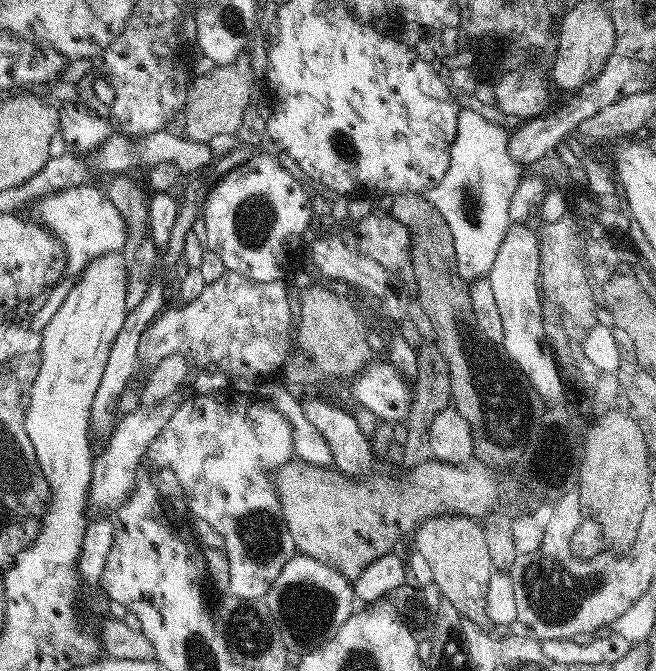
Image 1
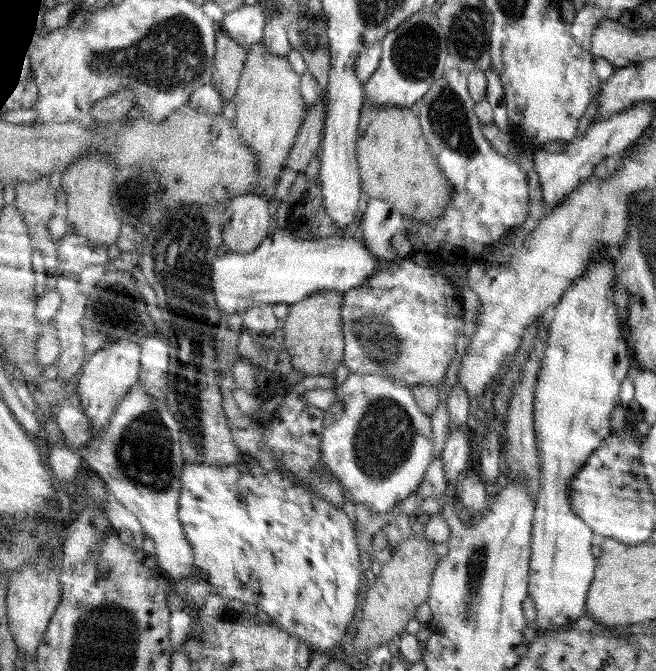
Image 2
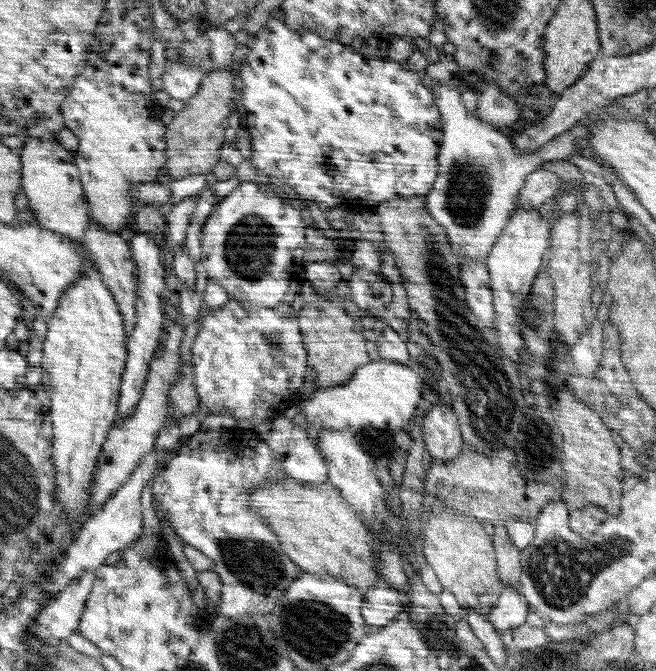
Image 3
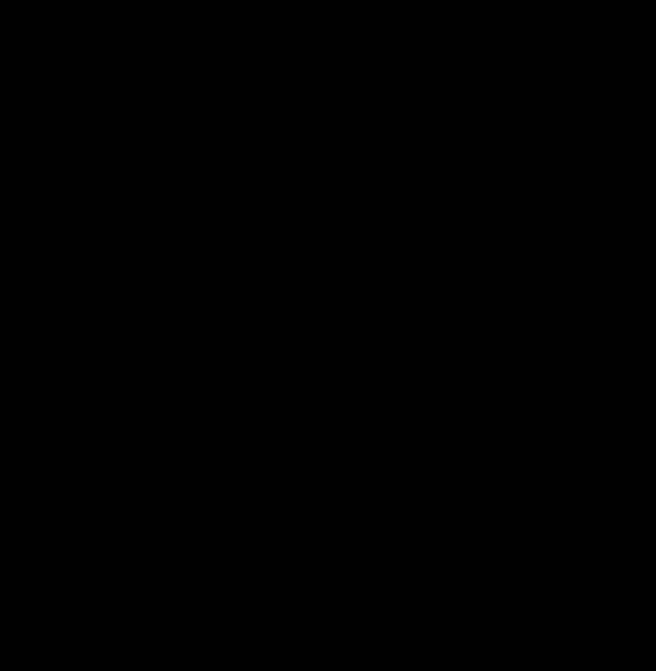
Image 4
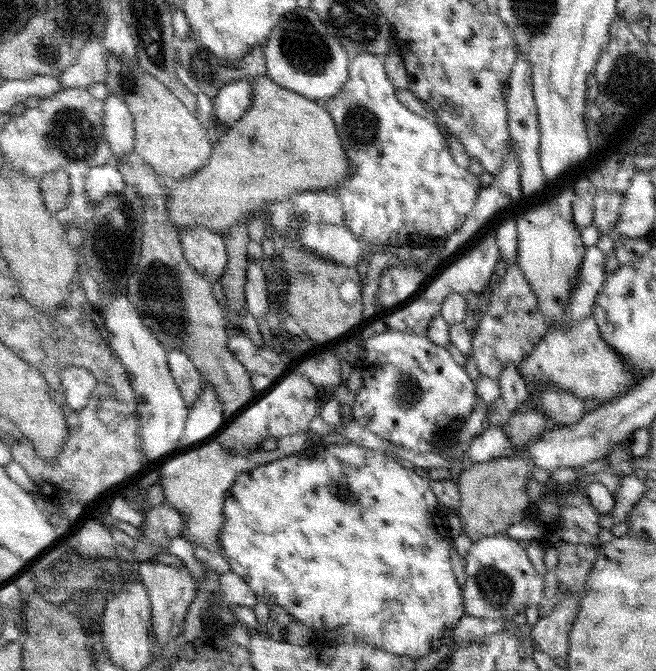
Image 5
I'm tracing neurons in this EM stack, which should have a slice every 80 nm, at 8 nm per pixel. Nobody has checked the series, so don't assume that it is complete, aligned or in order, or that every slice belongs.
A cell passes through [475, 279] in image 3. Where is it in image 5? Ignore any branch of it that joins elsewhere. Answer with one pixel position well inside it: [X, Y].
[189, 381]

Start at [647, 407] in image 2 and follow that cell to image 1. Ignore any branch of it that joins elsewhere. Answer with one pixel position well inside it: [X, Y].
[3, 343]

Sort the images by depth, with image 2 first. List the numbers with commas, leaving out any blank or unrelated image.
2, 3, 1, 5

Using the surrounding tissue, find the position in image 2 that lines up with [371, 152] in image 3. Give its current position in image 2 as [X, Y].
[242, 508]

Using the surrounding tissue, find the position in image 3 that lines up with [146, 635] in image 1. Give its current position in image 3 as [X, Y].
[129, 670]

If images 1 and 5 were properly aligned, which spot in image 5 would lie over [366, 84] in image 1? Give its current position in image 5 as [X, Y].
[338, 569]

